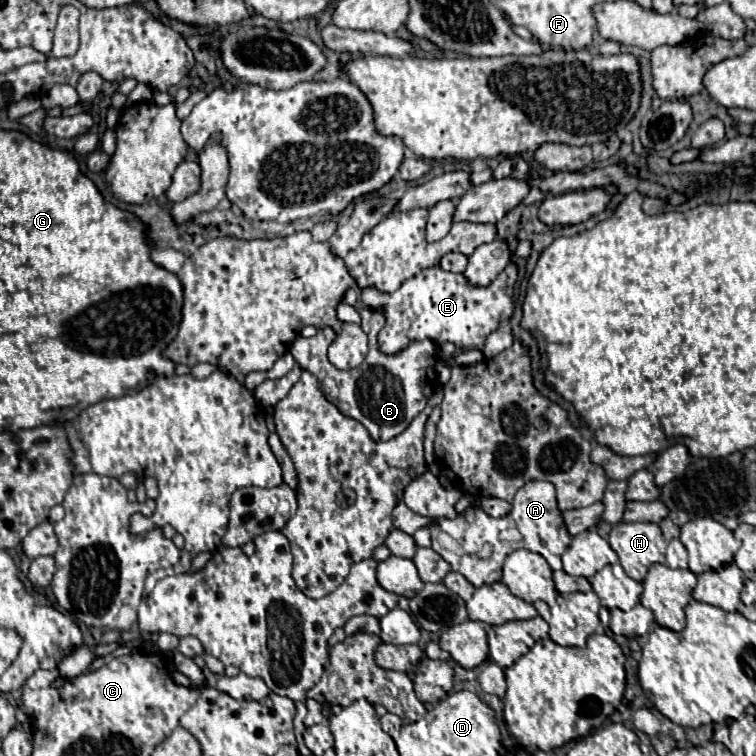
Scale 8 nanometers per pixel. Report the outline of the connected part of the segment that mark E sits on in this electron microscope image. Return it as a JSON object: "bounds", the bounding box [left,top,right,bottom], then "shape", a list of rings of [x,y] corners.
{"bounds":[362,263,518,355],"shape":[[[510,263],[490,285],[470,285],[464,275],[430,267],[410,277],[394,293],[380,293],[378,289],[364,289],[362,301],[386,315],[386,325],[378,333],[378,347],[386,355],[400,353],[414,341],[430,339],[434,343],[452,341],[458,349],[484,349],[486,337],[502,323],[508,323],[514,313],[514,285],[518,279],[516,263]]]}

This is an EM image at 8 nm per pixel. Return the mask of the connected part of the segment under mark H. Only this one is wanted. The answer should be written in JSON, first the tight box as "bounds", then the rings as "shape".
{"bounds":[608,523,666,581],"shape":[[[620,523],[608,535],[610,547],[618,553],[622,569],[642,581],[654,563],[664,563],[666,539],[656,523]]]}

